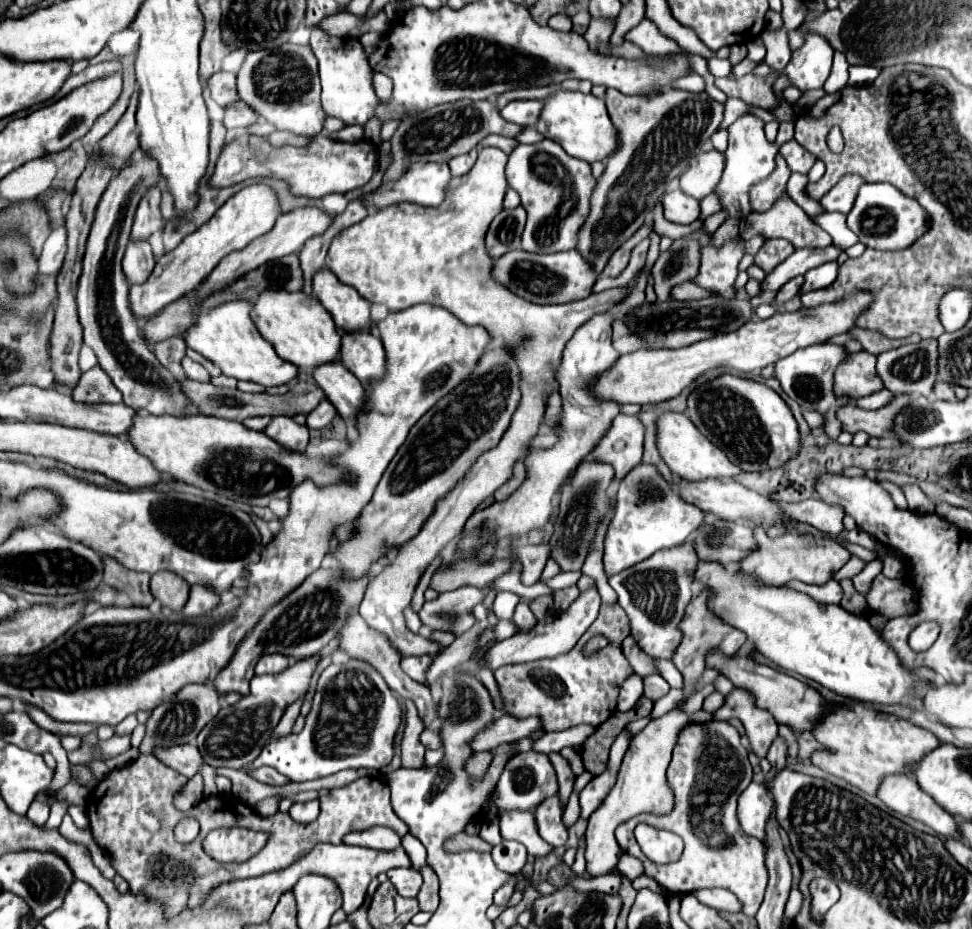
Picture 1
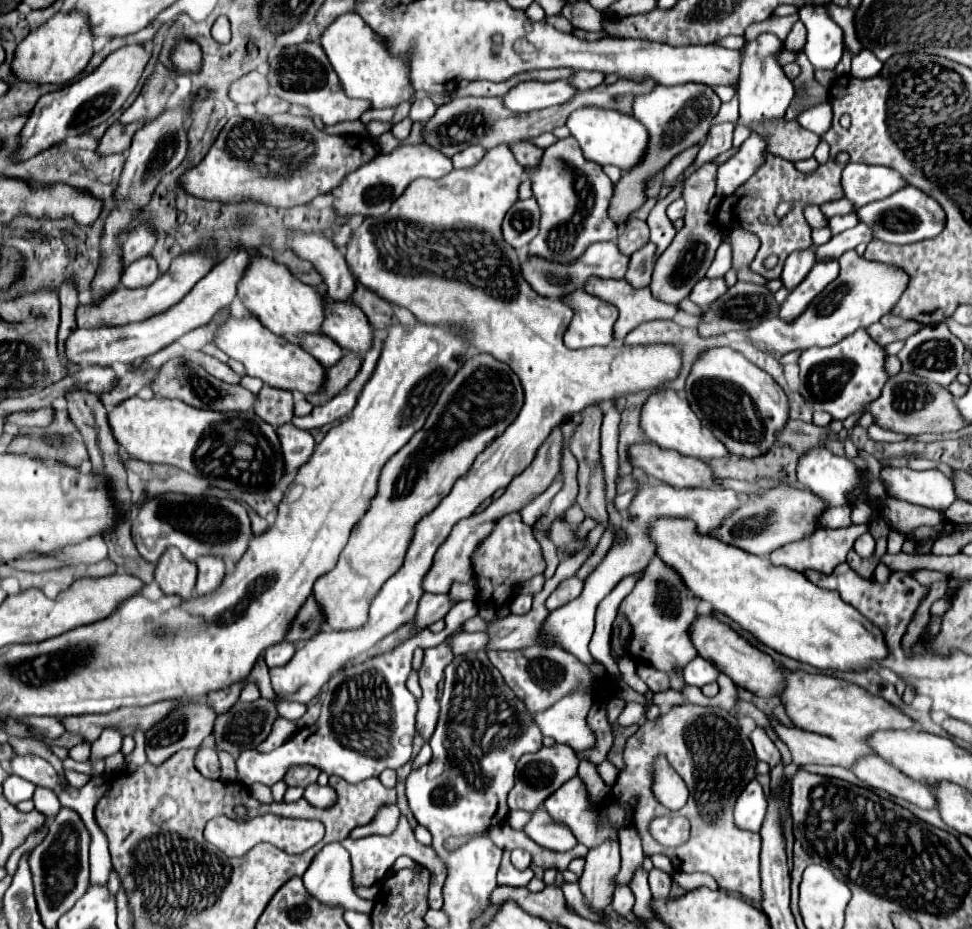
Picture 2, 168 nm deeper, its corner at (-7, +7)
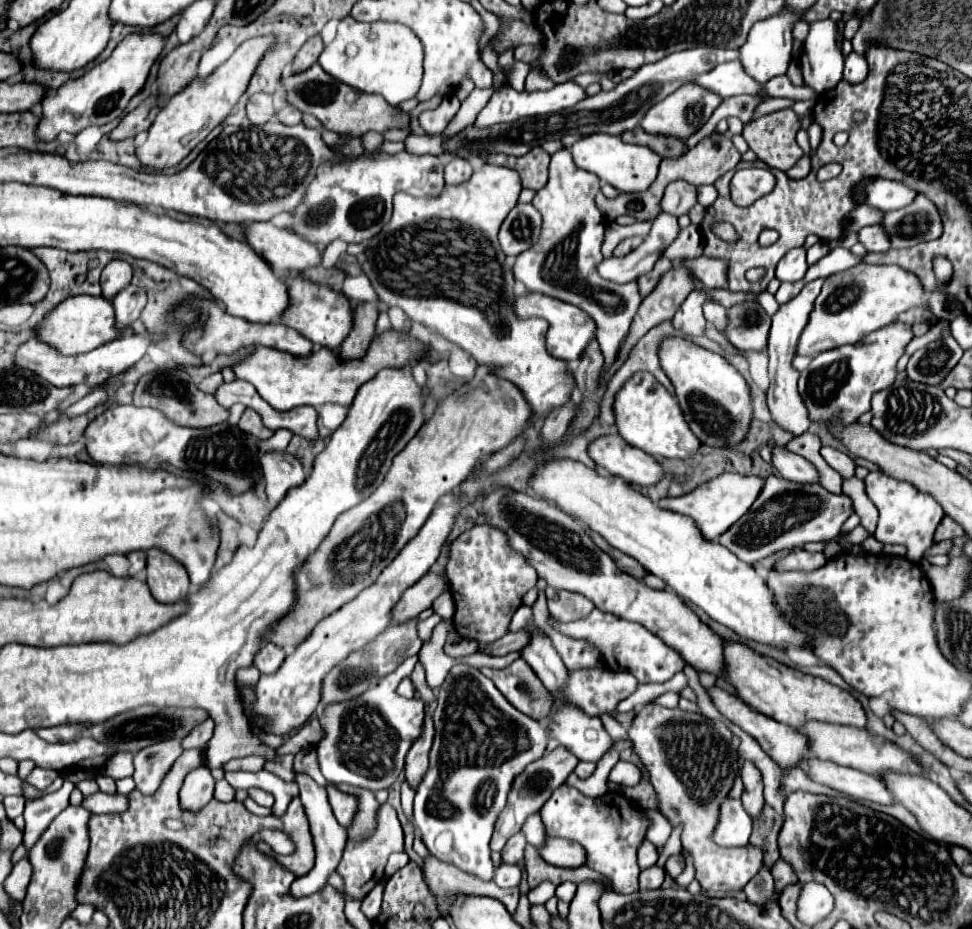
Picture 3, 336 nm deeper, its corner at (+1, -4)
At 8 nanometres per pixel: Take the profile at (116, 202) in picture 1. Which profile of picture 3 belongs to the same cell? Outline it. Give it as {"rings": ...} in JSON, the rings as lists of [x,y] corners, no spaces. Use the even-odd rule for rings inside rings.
{"rings":[[[271,36],[251,38],[245,40],[233,56],[219,66],[213,74],[209,74],[205,80],[191,82],[179,96],[171,98],[165,108],[161,108],[147,132],[147,140],[137,146],[135,154],[143,166],[149,166],[153,170],[165,170],[177,166],[237,104],[239,96],[245,92],[251,74],[255,72],[259,60],[263,54],[273,46]]]}

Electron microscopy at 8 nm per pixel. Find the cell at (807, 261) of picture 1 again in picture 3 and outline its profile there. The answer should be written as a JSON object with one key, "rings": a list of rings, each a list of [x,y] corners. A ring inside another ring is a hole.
{"rings":[[[867,226],[859,230],[859,242],[865,246],[867,252],[883,252],[889,248],[887,236],[883,236],[883,228],[877,226]]]}

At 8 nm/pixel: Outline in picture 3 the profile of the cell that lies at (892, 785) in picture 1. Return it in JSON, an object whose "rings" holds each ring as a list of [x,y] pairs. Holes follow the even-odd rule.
{"rings":[[[807,760],[807,774],[833,790],[839,790],[855,800],[869,800],[877,804],[895,804],[895,798],[887,790],[885,782],[877,776],[859,772],[849,766],[841,766],[827,760]]]}

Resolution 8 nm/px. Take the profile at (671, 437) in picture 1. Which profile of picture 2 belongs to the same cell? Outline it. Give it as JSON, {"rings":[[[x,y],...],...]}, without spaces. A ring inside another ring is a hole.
{"rings":[[[661,389],[649,395],[649,399],[643,403],[639,425],[645,431],[645,437],[663,449],[673,449],[673,451],[679,451],[681,455],[697,457],[703,461],[727,455],[727,449],[713,437],[711,429],[703,427],[701,421],[695,417],[687,399],[677,395],[673,389]]]}

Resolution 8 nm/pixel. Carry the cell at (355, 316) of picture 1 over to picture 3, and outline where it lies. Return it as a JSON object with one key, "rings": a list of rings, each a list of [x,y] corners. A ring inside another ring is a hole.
{"rings":[[[271,222],[247,224],[247,242],[261,254],[277,276],[291,270],[305,270],[323,262],[321,250],[299,234],[281,230]]]}

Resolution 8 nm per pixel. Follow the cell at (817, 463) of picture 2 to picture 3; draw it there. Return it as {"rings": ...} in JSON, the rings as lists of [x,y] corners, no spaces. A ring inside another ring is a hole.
{"rings":[[[771,442],[771,446],[773,446],[773,466],[785,480],[797,484],[819,484],[819,472],[807,458],[793,454],[785,446],[777,446],[775,442]]]}

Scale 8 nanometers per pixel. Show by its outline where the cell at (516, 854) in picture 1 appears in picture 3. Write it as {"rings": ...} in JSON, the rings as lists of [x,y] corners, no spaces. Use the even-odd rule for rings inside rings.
{"rings":[[[503,864],[495,870],[495,876],[493,876],[493,882],[501,888],[513,888],[513,886],[519,886],[521,882],[521,868],[517,864],[509,866],[509,864]]]}

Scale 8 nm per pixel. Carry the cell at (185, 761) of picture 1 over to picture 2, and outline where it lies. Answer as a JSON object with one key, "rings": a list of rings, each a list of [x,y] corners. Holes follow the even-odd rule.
{"rings":[[[201,747],[199,753],[197,753],[197,757],[195,757],[195,767],[207,779],[219,779],[221,777],[219,759],[217,759],[217,751],[215,749]]]}

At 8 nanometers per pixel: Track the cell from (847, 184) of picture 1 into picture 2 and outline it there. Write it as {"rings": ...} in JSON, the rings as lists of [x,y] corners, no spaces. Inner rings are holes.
{"rings":[[[847,163],[841,183],[845,197],[857,207],[863,207],[871,201],[881,201],[883,197],[907,187],[907,181],[903,181],[897,171],[865,163]]]}

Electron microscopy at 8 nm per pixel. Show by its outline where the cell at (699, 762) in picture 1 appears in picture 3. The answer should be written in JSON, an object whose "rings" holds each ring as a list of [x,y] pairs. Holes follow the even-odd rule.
{"rings":[[[647,704],[639,710],[629,728],[633,750],[647,768],[649,782],[655,788],[659,812],[673,828],[683,826],[683,850],[693,858],[695,878],[709,894],[741,892],[755,872],[759,872],[759,864],[763,864],[763,852],[753,844],[723,848],[713,842],[713,832],[719,824],[719,806],[729,796],[735,776],[739,776],[737,752],[731,746],[731,738],[733,734],[723,722],[709,720],[699,712],[669,710],[657,704]]]}

